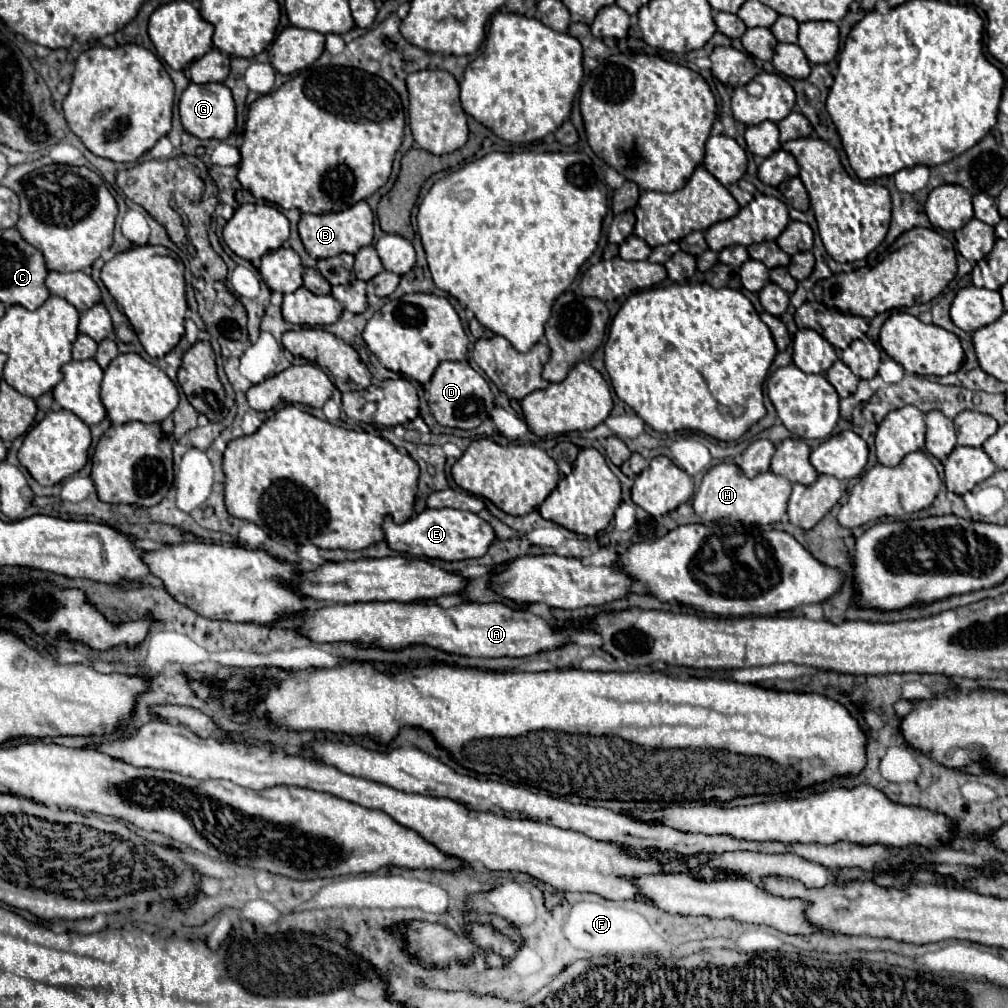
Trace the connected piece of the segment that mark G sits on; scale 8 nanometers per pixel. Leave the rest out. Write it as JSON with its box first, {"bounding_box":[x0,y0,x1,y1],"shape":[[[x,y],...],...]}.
{"bounding_box":[179,84,235,140],"shape":[[[189,84],[187,90],[181,94],[179,100],[179,116],[183,128],[205,140],[205,138],[217,138],[225,140],[235,130],[235,102],[231,96],[231,90],[225,84]]]}

